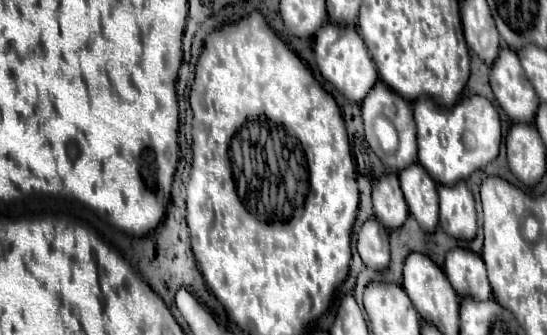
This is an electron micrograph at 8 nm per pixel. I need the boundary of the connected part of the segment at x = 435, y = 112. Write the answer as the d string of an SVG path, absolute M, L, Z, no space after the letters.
M419 98L413 104L417 124L417 162L437 182L451 186L467 180L475 170L487 166L499 154L501 122L493 104L485 98L463 98L453 108L441 108L431 98Z

